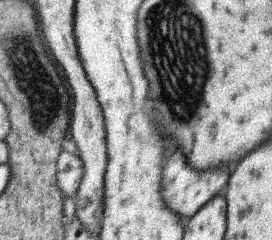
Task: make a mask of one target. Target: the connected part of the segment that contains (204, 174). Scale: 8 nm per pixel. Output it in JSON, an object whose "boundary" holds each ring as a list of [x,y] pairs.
{"boundary":[[[174,150],[169,158],[162,165],[162,177],[160,177],[160,194],[164,204],[176,212],[178,217],[188,219],[193,216],[212,196],[217,195],[217,191],[227,183],[232,167],[228,164],[216,166],[216,168],[206,168],[206,170],[194,170],[186,164],[186,158],[182,150]]]}

